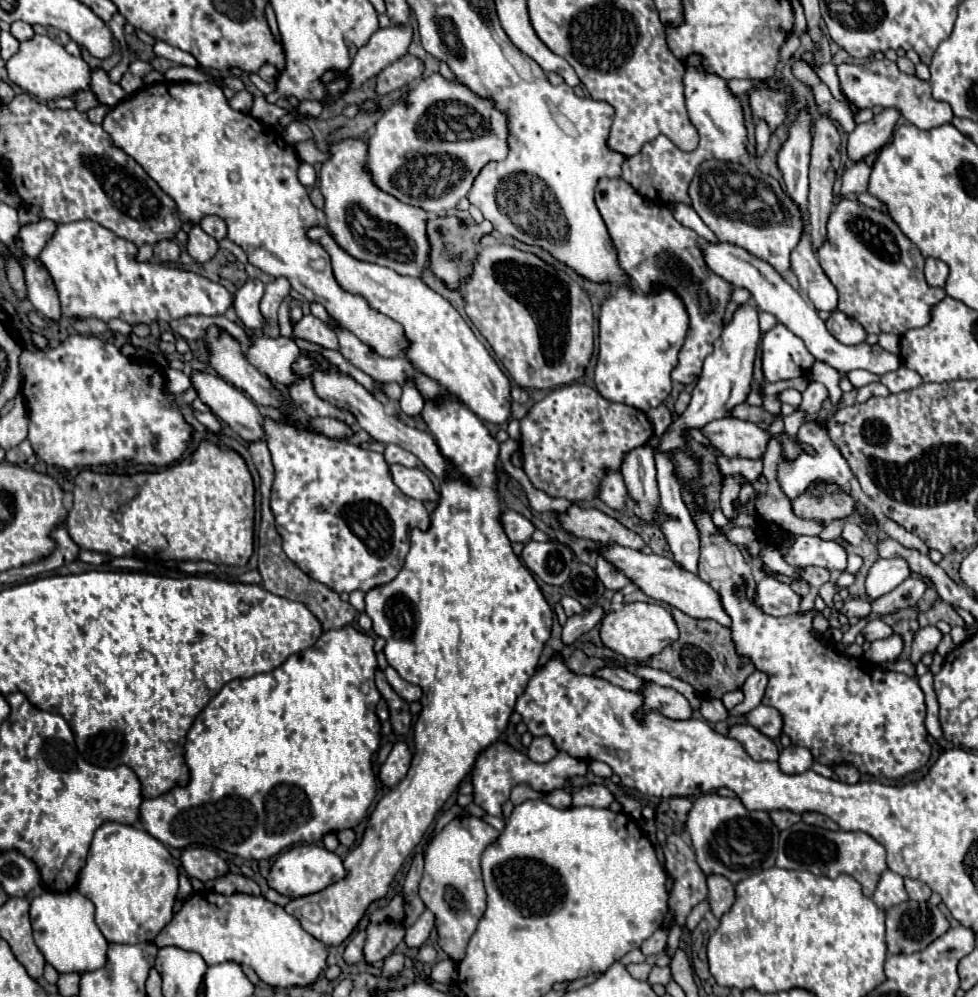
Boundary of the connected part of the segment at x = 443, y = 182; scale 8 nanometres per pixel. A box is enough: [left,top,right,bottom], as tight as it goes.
[365,73,507,213]

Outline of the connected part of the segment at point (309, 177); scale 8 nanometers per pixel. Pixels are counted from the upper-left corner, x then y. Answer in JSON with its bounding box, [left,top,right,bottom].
[299,163,317,187]

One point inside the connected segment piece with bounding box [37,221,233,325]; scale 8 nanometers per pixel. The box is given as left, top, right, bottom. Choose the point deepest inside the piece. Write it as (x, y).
(96, 274)

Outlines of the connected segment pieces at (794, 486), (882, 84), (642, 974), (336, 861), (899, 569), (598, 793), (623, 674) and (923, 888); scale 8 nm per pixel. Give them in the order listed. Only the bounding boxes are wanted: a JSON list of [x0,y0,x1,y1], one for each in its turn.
[[777,421,853,499],[837,61,953,129],[625,963,651,981],[267,845,345,899],[865,559,909,599],[573,785,615,807],[595,667,647,691],[905,879,931,901]]

